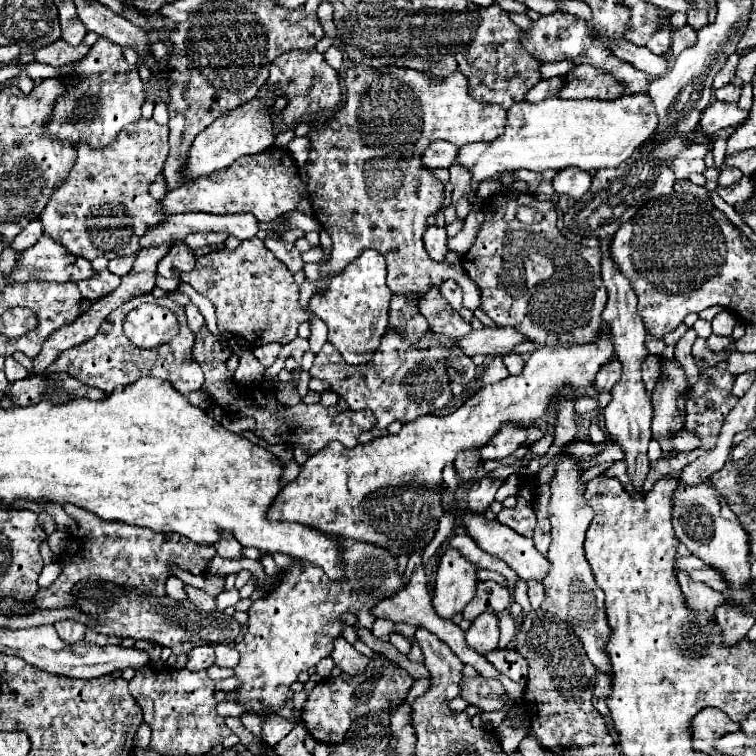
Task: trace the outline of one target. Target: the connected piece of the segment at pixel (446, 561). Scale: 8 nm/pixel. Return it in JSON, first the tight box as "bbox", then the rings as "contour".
{"bbox":[432,548,478,620],"contour":[[[448,548],[444,552],[436,572],[436,588],[432,598],[432,606],[442,618],[450,620],[454,614],[460,614],[474,598],[478,582],[476,572],[478,566],[458,554],[458,550]]]}

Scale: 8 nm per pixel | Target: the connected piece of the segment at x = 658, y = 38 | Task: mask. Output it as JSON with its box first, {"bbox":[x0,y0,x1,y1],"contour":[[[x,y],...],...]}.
{"bbox":[646,28,670,56],"contour":[[[668,28],[658,30],[658,32],[650,38],[650,42],[648,42],[646,46],[648,46],[654,54],[658,54],[658,56],[666,54],[666,52],[670,50],[670,30],[668,30]]]}

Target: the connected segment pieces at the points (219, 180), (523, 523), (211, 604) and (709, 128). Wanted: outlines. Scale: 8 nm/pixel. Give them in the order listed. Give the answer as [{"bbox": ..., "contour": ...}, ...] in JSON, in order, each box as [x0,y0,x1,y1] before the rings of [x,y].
[{"bbox":[160,146,300,222],"contour":[[[270,146],[262,154],[242,156],[226,170],[218,174],[208,174],[206,178],[196,178],[182,188],[176,188],[166,194],[160,202],[164,214],[178,214],[178,212],[208,212],[208,214],[252,214],[258,222],[272,222],[284,212],[296,210],[300,202],[298,194],[300,174],[292,154],[278,146]]]},{"bbox":[496,478,536,538],"contour":[[[524,478],[520,480],[520,496],[516,508],[504,508],[496,518],[500,524],[516,530],[518,534],[532,538],[532,530],[536,524],[536,514],[534,514],[534,504],[532,504],[532,494],[534,492],[534,478]]]},{"bbox":[184,586,216,612],"contour":[[[184,586],[186,588],[186,594],[190,598],[190,602],[196,604],[196,608],[200,610],[206,610],[206,612],[214,612],[216,610],[216,598],[206,594],[204,590],[198,590],[198,588],[192,588],[192,586]]]},{"bbox":[700,102,748,134],"contour":[[[714,102],[714,104],[710,104],[710,106],[702,112],[700,128],[702,128],[706,134],[714,134],[714,132],[718,132],[720,128],[726,128],[726,126],[740,126],[746,118],[748,118],[748,112],[740,110],[736,102],[734,102],[734,104]]]}]

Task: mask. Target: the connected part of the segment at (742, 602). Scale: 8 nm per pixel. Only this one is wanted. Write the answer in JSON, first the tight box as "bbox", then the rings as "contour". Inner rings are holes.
{"bbox":[672,480,752,606],"contour":[[[682,480],[678,482],[678,488],[674,492],[674,504],[672,504],[672,524],[676,530],[678,540],[698,558],[702,558],[706,564],[714,566],[724,574],[724,578],[730,582],[730,598],[736,606],[748,606],[752,594],[744,590],[744,586],[750,582],[750,564],[748,564],[748,534],[738,522],[736,514],[730,510],[726,498],[722,498],[710,482],[704,482],[700,486],[686,486]]]}

